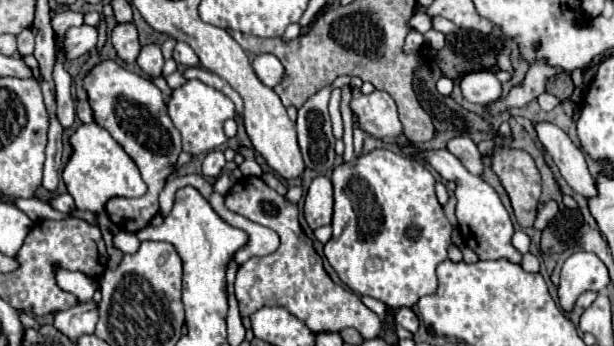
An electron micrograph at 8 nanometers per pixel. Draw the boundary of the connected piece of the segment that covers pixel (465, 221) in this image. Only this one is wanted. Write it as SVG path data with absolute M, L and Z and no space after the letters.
M430 150L430 152L420 152L420 158L424 158L444 180L454 180L456 182L456 218L460 224L460 232L462 238L466 242L466 246L470 250L476 252L478 260L500 260L506 258L514 264L522 262L522 254L512 246L512 234L514 234L514 224L500 200L500 196L496 194L496 190L486 184L480 176L470 174L462 162L450 154L448 150Z

